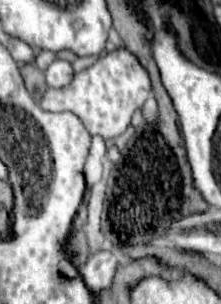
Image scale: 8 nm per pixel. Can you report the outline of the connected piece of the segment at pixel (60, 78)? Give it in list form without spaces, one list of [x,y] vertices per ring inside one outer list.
[[[54,60],[48,70],[46,70],[46,84],[50,88],[62,88],[68,86],[72,80],[74,72],[72,72],[72,64],[66,60]]]

